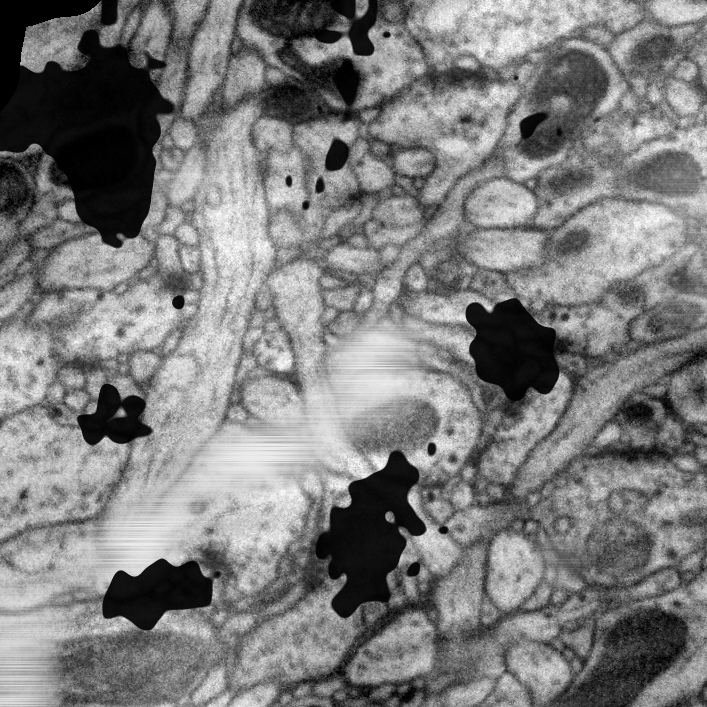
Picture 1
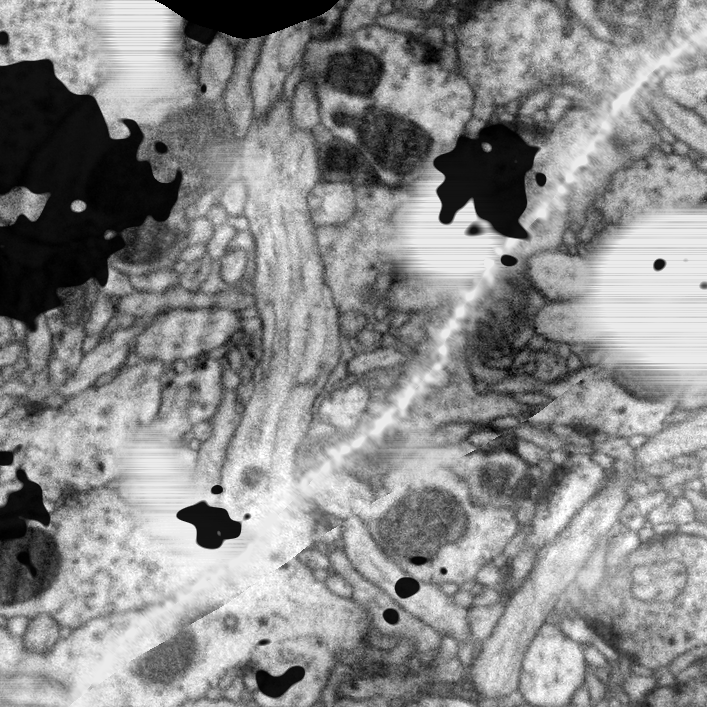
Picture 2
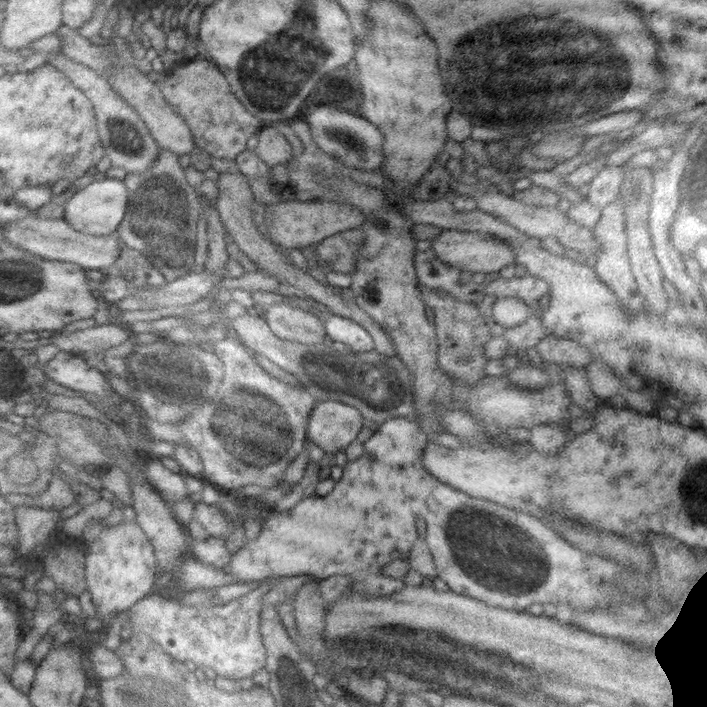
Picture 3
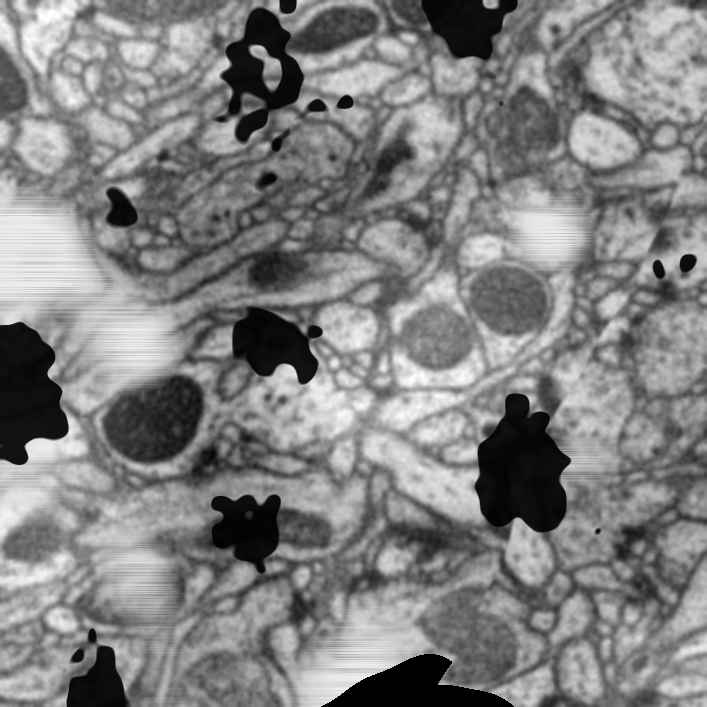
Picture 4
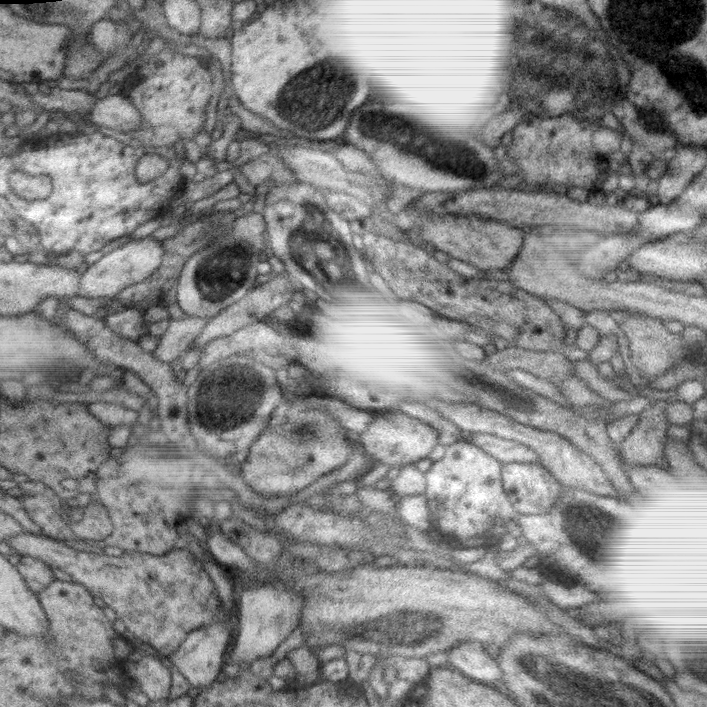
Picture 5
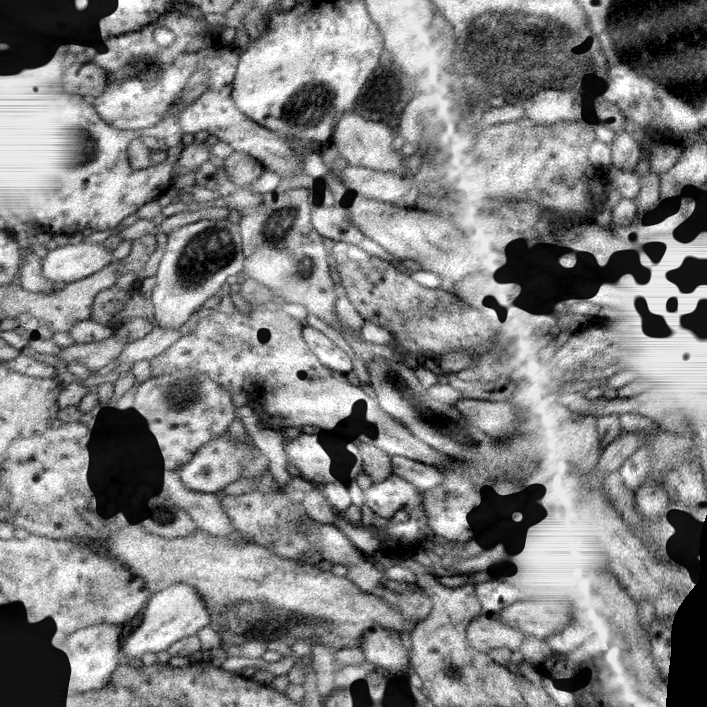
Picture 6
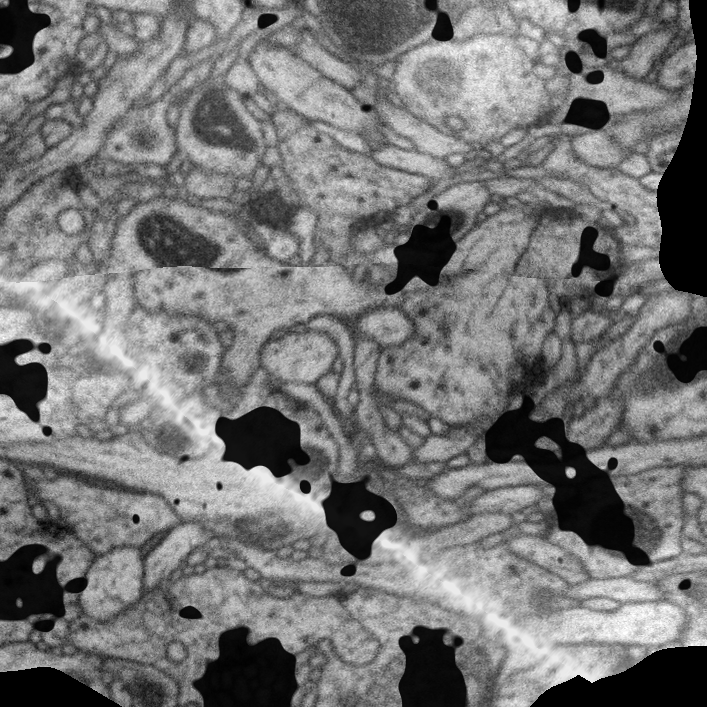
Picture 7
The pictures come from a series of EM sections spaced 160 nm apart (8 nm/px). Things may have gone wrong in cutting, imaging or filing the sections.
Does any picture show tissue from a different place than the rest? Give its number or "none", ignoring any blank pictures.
none

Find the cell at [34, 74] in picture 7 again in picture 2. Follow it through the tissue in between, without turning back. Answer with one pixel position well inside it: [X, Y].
[651, 195]

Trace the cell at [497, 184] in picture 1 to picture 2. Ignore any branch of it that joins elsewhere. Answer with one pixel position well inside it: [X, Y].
[560, 276]

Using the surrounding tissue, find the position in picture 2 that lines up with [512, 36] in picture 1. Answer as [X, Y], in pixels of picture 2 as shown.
[556, 87]

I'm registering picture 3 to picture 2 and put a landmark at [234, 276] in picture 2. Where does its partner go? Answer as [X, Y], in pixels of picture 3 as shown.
[464, 203]

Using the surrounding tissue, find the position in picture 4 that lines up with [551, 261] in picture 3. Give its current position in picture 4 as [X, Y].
[130, 156]

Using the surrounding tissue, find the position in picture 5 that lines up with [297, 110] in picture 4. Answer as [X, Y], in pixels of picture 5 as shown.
[436, 230]

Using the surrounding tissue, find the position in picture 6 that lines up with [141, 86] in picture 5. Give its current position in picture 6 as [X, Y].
[145, 61]

